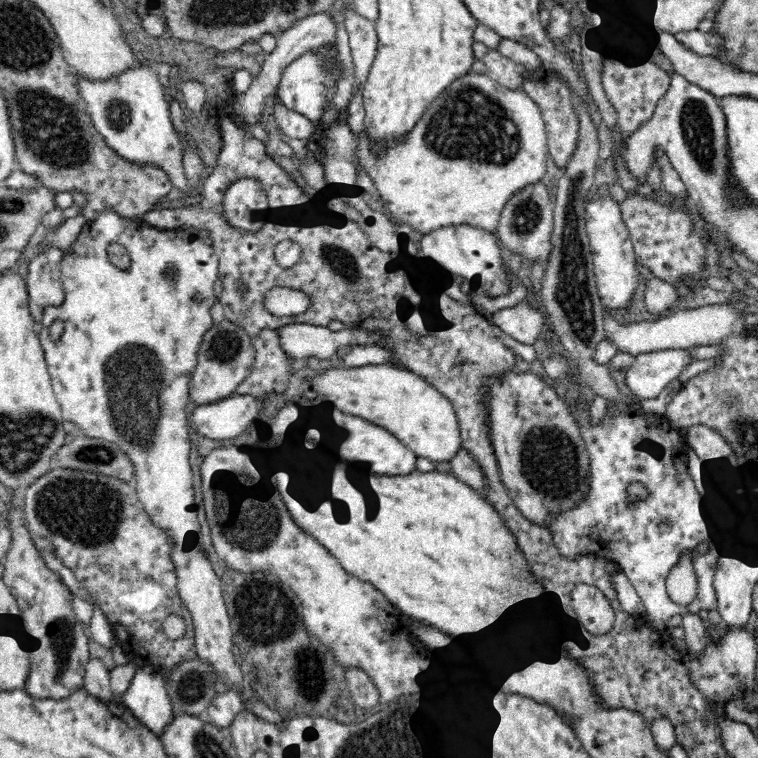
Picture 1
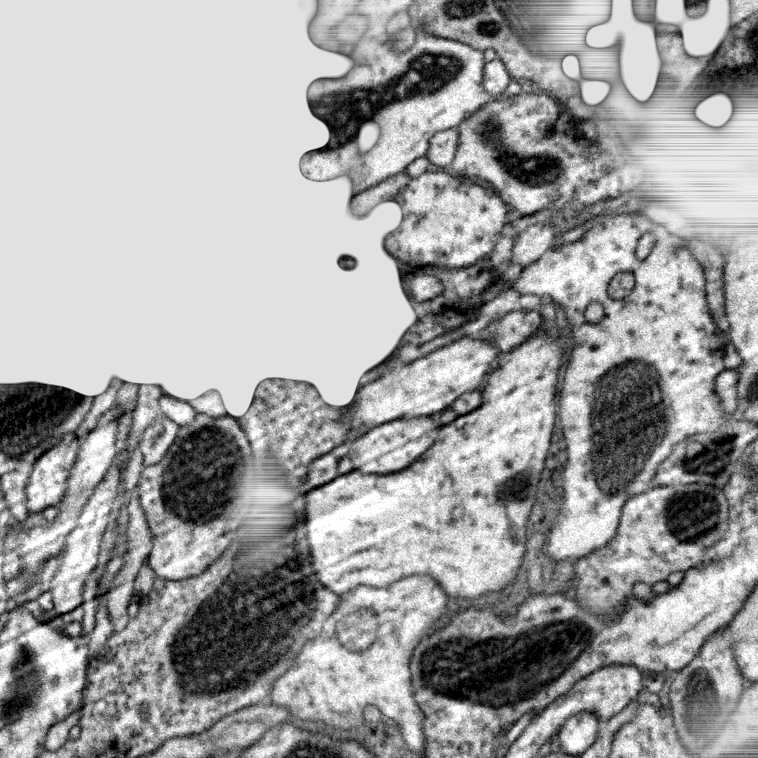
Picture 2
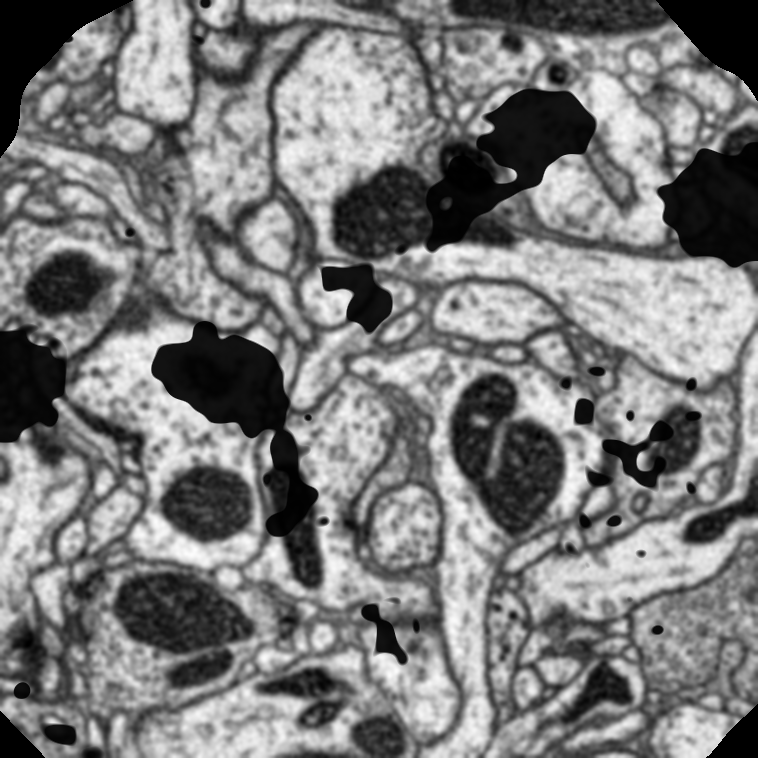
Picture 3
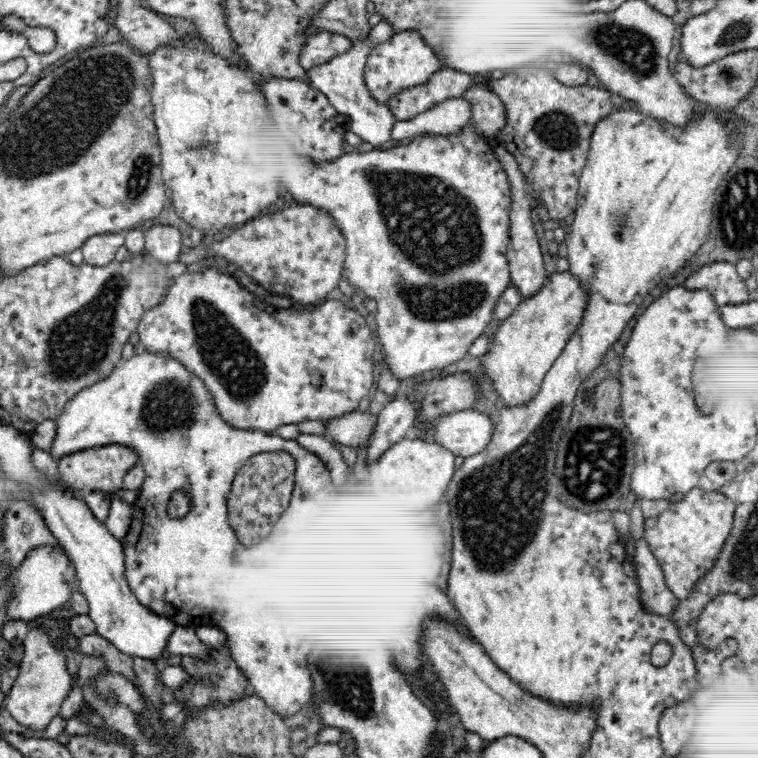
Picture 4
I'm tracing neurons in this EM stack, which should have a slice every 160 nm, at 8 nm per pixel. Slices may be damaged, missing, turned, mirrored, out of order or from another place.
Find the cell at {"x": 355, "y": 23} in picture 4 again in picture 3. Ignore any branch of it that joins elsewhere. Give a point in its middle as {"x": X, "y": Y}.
{"x": 606, "y": 686}

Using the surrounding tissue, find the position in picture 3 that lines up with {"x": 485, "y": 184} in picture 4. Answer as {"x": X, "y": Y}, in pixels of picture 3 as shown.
{"x": 592, "y": 444}

